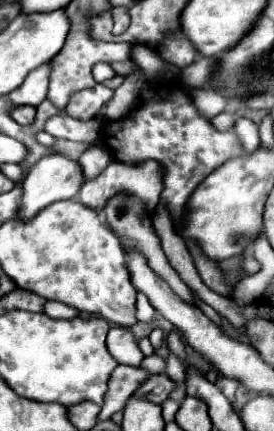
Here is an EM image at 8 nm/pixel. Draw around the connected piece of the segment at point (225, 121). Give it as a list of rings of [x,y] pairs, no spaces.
[[[221,112],[217,114],[211,124],[217,128],[217,130],[233,130],[233,124],[235,124],[235,116],[229,114],[229,112]]]

